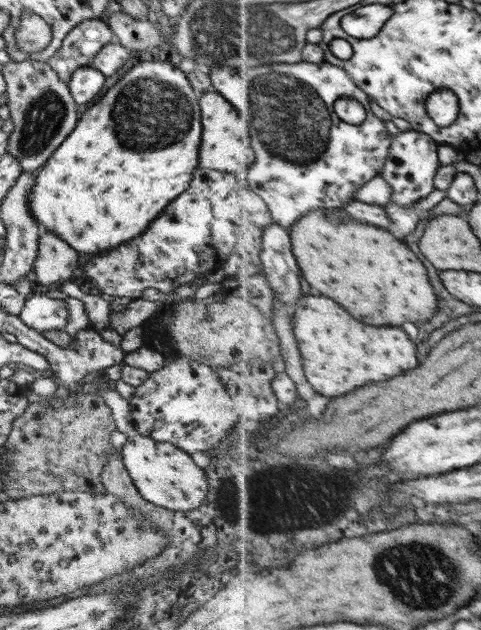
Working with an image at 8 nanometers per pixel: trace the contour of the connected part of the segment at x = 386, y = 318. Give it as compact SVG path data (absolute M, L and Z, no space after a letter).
M311 210L299 222L295 222L291 230L293 252L311 286L315 286L323 296L335 298L339 304L347 306L347 310L351 310L351 314L355 314L355 318L359 318L361 322L373 326L401 326L405 324L405 320L423 322L431 320L437 314L439 298L427 276L427 268L407 244L397 240L387 230L351 220L341 210L325 210Z

